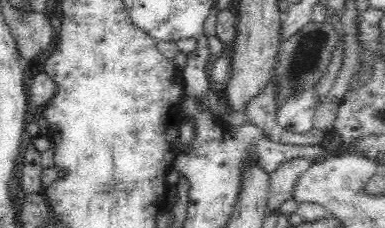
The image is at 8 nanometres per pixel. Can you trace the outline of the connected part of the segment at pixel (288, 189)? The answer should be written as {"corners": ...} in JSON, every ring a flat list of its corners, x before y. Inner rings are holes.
{"corners":[[297,156,289,161,284,161,269,175,268,209,270,212,278,211,278,207,286,200,293,197,296,183,308,169,322,161,316,158]]}

